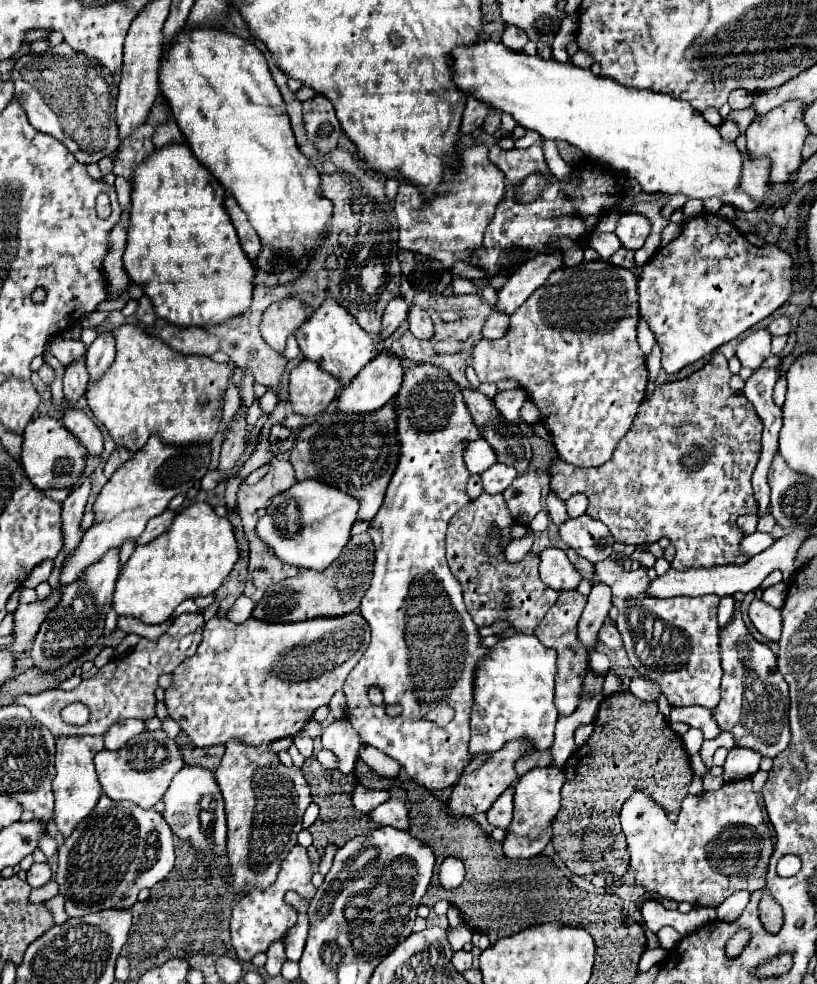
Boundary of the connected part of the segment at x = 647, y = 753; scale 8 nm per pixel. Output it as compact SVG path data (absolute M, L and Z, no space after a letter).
M629 692L603 700L595 732L565 764L567 780L561 790L561 808L553 820L553 846L565 866L585 874L585 856L597 850L617 850L619 814L633 790L645 790L677 822L681 800L687 796L693 770L681 738L659 714L657 702L643 702Z

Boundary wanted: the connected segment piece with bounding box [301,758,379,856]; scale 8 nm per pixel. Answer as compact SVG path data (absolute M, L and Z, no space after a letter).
M309 758L305 764L303 764L303 774L311 786L311 796L313 796L313 802L319 806L319 818L315 820L315 824L309 828L309 832L313 834L313 846L317 848L319 856L323 854L325 846L329 844L335 844L337 848L345 846L345 842L357 838L357 836L365 836L369 834L371 830L379 828L379 824L371 822L369 814L365 812L359 812L355 810L353 806L353 792L355 792L355 786L357 786L357 778L355 774L341 774L341 772L331 772L331 770L325 770L317 758Z

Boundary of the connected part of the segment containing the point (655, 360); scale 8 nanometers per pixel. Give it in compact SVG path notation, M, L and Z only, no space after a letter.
M655 343L651 355L646 359L646 366L648 370L648 379L651 382L656 381L661 370L661 350L658 343Z

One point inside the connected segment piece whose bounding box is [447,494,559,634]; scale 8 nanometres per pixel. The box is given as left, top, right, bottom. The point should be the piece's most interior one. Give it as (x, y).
(486, 580)

